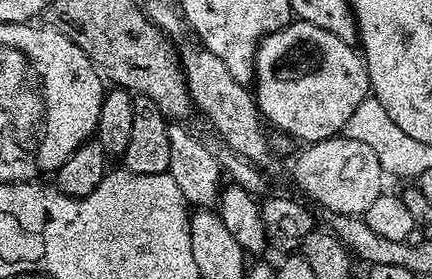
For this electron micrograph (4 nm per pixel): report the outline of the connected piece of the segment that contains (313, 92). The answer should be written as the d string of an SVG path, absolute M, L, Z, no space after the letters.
M291 20L280 31L265 37L252 61L252 89L259 113L295 142L313 143L339 136L348 119L352 119L352 111L372 93L361 52L324 31L324 27L312 27L307 21Z

